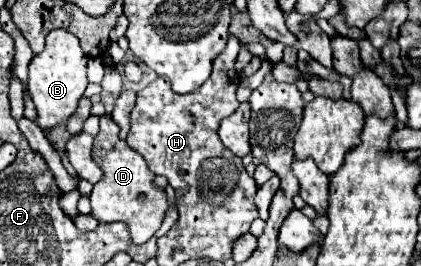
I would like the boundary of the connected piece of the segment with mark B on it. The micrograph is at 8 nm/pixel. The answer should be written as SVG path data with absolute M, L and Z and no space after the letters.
M65 29L51 31L47 35L45 49L35 55L29 63L29 93L37 109L35 123L49 131L57 127L59 123L65 123L77 109L79 99L83 97L83 91L87 87L87 57L81 51L77 37Z

